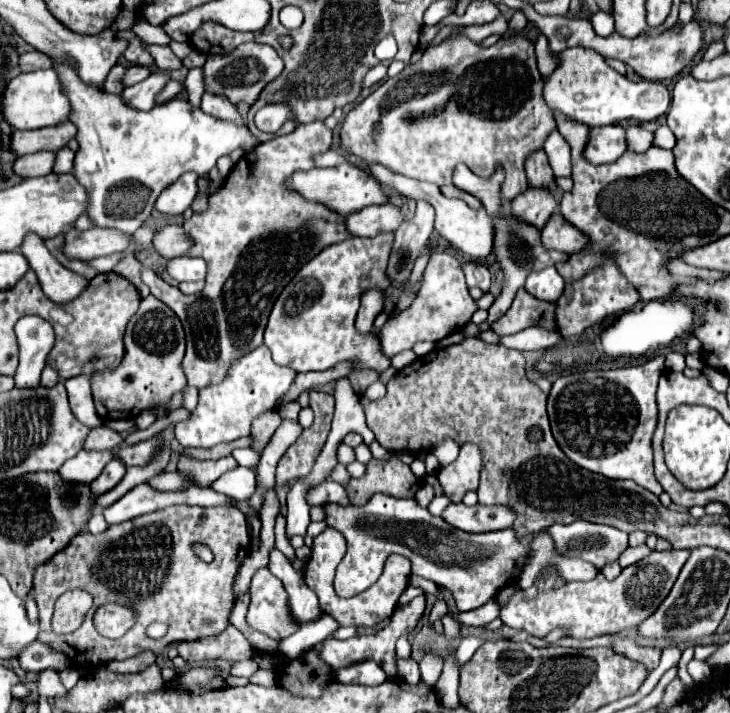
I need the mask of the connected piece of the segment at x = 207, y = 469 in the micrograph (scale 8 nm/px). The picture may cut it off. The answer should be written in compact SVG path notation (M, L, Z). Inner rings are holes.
M232 455L222 457L218 461L196 461L186 457L178 461L178 473L190 479L194 487L212 487L212 483L220 475L224 475L226 471L232 471L234 467L236 467L236 459Z

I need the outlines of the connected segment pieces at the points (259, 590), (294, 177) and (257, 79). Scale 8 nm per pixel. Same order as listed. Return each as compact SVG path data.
M268 567L256 571L250 585L252 603L248 609L250 627L282 641L298 629L298 623L286 611L286 589Z
M342 163L336 167L324 167L324 169L296 171L286 179L286 187L302 195L306 201L320 203L340 215L346 215L348 211L360 211L360 207L368 207L368 205L382 205L382 203L388 203L390 199L370 175L366 175L362 169L350 163Z
M242 43L232 53L226 55L208 55L202 73L204 73L204 87L206 93L212 95L224 95L232 105L252 105L256 95L264 89L264 83L272 81L276 75L280 75L284 63L280 55L270 47L262 43Z

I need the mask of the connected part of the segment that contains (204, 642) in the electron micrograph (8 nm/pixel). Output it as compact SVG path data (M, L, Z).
M228 625L216 637L206 637L190 643L178 645L178 655L186 661L206 661L206 659L226 659L226 661L244 661L250 659L250 643L234 627Z

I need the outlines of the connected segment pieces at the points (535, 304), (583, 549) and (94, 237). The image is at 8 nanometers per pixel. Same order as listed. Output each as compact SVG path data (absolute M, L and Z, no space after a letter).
M518 289L512 307L492 323L492 331L496 335L514 335L526 327L542 327L546 331L556 331L554 323L554 303L538 301L536 297L528 295L526 289Z
M574 521L570 525L556 523L544 531L552 537L560 555L590 561L598 571L606 563L616 561L628 547L628 533L588 521Z
M70 229L64 239L66 239L62 247L64 257L90 261L94 257L124 251L132 237L120 235L120 231L108 231L108 229L86 229L86 231Z

